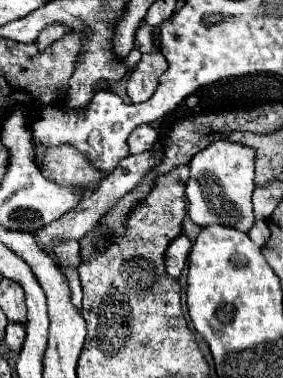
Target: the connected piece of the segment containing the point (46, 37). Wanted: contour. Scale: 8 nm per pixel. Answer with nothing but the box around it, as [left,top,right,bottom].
[37,22,69,50]

